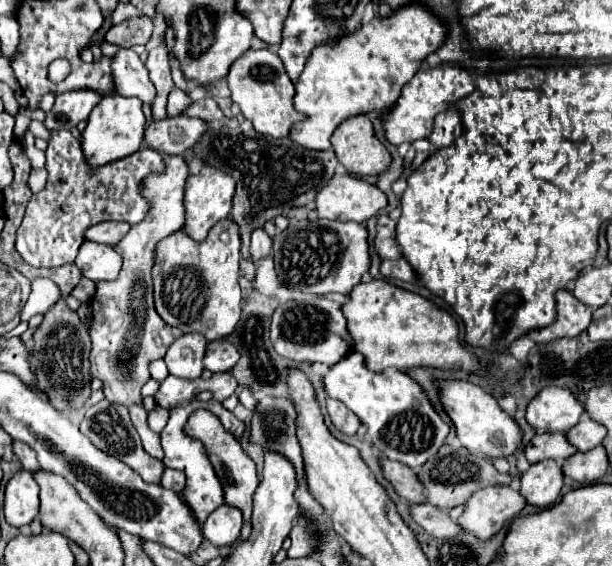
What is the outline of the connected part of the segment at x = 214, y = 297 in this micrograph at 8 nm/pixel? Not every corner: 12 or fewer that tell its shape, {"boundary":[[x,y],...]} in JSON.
{"boundary":[[239,227],[163,239],[155,309],[183,333],[231,335],[243,301]]}

